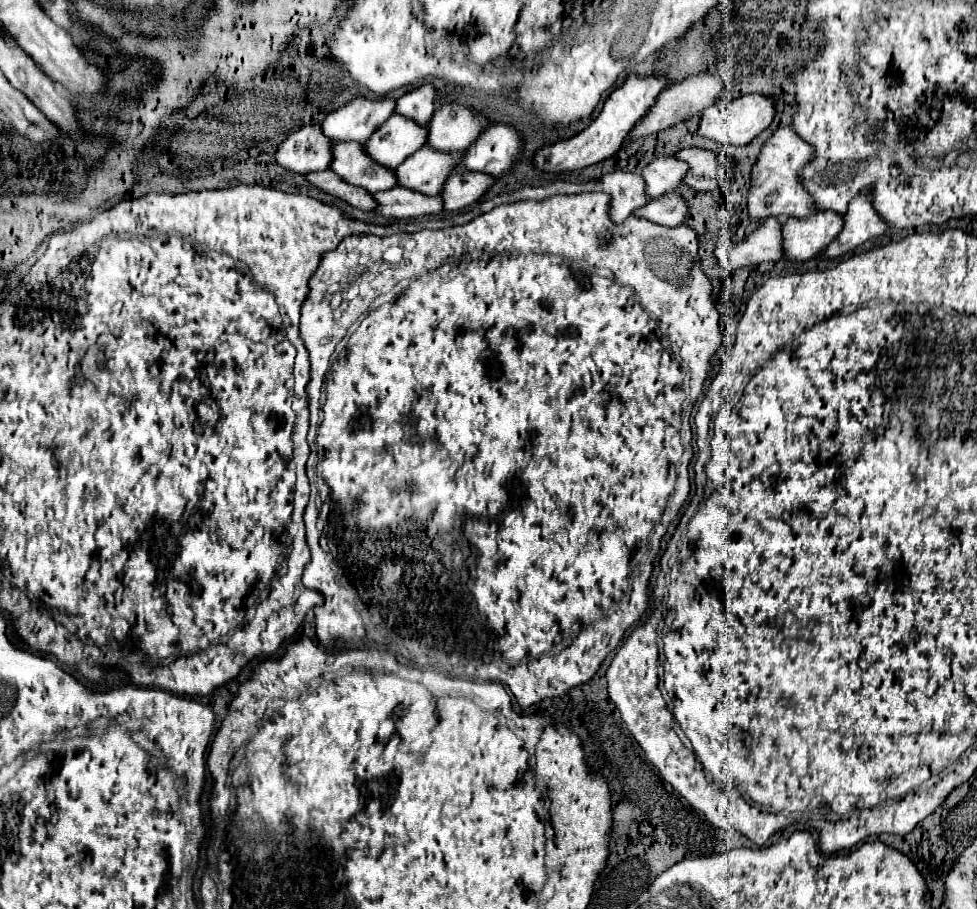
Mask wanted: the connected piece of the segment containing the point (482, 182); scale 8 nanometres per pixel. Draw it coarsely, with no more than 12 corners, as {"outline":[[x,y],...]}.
{"outline":[[459,170],[441,190],[445,212],[465,210],[493,188],[491,174]]}

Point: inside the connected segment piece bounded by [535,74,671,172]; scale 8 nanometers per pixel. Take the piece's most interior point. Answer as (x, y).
(627, 106)

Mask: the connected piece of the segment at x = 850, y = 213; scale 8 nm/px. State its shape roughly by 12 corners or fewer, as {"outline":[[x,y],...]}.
{"outline":[[871,194],[851,200],[845,228],[821,252],[843,256],[879,238],[887,222],[873,208]]}

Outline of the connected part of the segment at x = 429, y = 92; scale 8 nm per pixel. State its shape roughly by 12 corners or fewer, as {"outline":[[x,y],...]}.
{"outline":[[423,84],[397,100],[397,112],[427,124],[437,110],[437,90]]}

